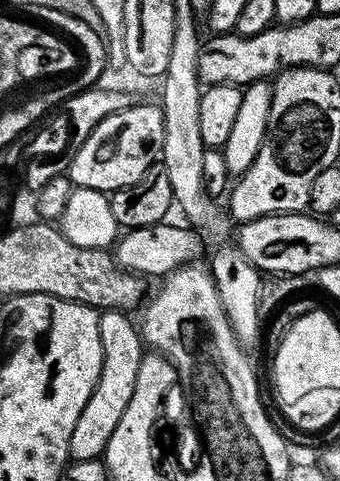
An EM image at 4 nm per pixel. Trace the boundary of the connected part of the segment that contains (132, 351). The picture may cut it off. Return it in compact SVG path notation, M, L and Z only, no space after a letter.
M111 308L105 309L100 315L102 372L98 376L98 384L94 384L94 392L90 392L90 400L86 400L86 408L82 408L82 413L74 423L68 449L69 459L99 459L110 436L114 436L114 428L118 428L118 420L122 420L122 412L126 412L126 404L130 404L130 395L134 392L134 384L138 380L138 368L144 359L146 346L133 319L131 322L128 318L131 317L125 311Z

